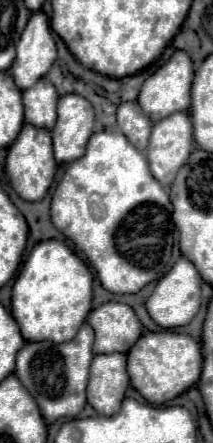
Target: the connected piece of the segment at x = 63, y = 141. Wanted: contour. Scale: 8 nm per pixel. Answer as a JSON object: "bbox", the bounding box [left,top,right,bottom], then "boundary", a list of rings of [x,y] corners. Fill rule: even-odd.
{"bbox":[52,94,94,162],"boundary":[[[66,94],[58,102],[58,122],[52,128],[56,162],[74,162],[86,152],[94,128],[94,108],[80,94]]]}

